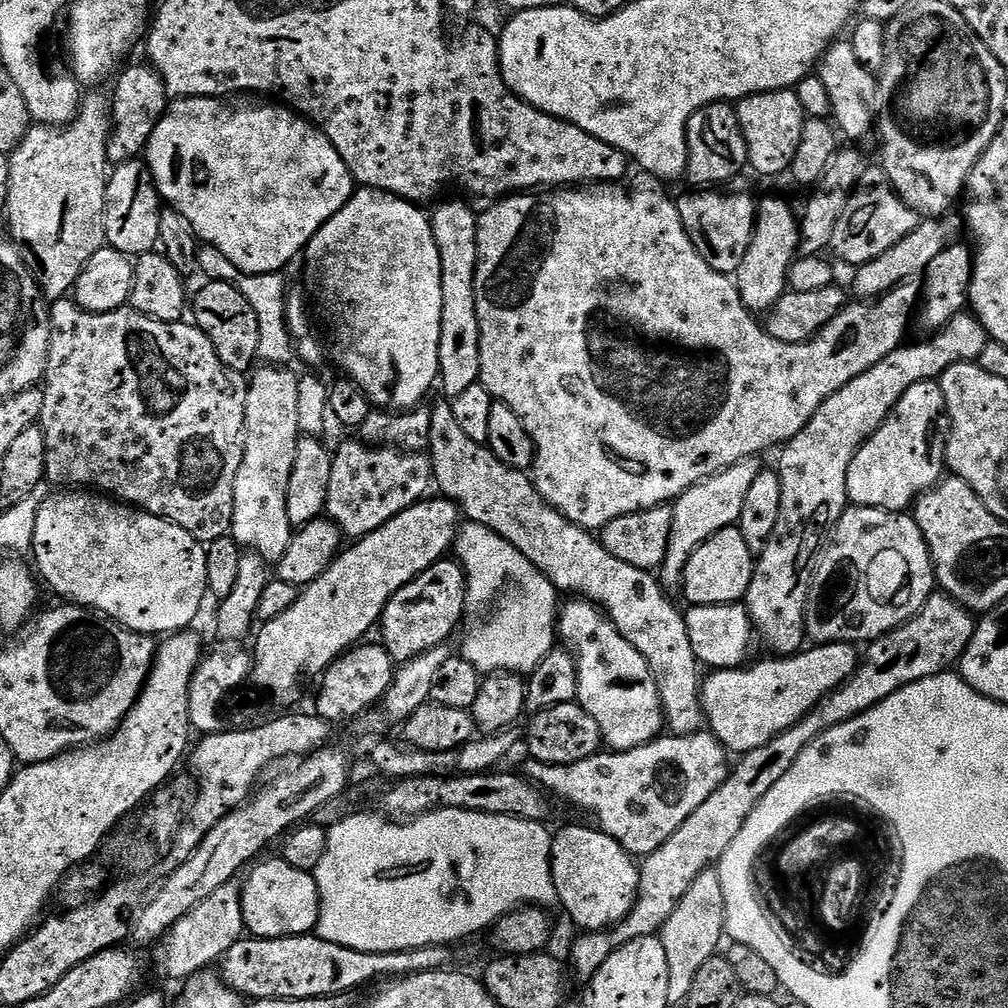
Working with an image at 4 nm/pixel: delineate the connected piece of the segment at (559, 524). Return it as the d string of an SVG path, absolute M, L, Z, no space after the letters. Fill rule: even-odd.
M440 398L437 404L431 405L432 417L430 418L430 442L428 443L426 452L432 461L432 479L435 487L440 487L439 495L445 500L452 500L456 503L457 508L471 523L481 524L490 530L494 530L494 534L498 534L506 542L510 542L510 546L518 549L523 556L541 572L550 583L555 586L557 593L572 592L573 597L589 600L591 604L597 608L604 609L604 612L612 620L612 625L618 630L618 634L622 634L622 638L626 638L626 642L630 642L630 646L634 646L634 650L638 650L638 654L642 654L642 658L646 658L646 662L650 666L650 670L654 674L654 682L658 686L658 698L660 704L664 708L664 723L669 733L677 736L690 736L693 732L701 731L702 728L702 709L700 707L700 690L702 687L702 678L698 676L700 671L694 650L690 647L690 633L686 630L686 622L684 621L684 612L676 609L675 604L668 598L669 593L666 591L663 583L653 573L646 570L638 570L638 566L629 566L627 562L621 562L619 558L614 558L614 554L610 554L610 550L606 550L600 545L599 539L589 529L580 528L574 522L570 522L558 510L554 510L554 506L550 506L542 498L542 494L538 494L535 484L532 483L531 475L527 471L518 468L507 468L500 459L491 452L487 451L485 445L474 442L474 438L466 438L464 433L458 426L457 420L454 418L454 410L451 403L447 399Z

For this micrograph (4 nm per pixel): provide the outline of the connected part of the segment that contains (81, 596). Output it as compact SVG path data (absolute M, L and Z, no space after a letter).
M56 490L46 497L38 510L38 523L34 525L34 542L32 543L30 556L31 559L36 559L34 568L38 573L39 579L43 583L45 580L61 596L59 598L61 601L78 604L82 608L90 608L93 612L100 612L135 632L171 634L191 629L195 625L192 623L195 622L196 615L200 612L200 607L204 604L204 596L206 600L209 595L208 583L206 582L205 545L192 537L186 530L182 530L182 526L178 526L174 522L151 516L148 512L139 511L123 502L117 502L107 495L97 494L92 490Z

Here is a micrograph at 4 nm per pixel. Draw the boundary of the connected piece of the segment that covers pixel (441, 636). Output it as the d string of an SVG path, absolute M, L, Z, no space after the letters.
M445 558L414 578L390 602L386 602L378 625L379 639L397 665L418 658L426 650L451 641L452 631L468 608L468 579L455 559Z

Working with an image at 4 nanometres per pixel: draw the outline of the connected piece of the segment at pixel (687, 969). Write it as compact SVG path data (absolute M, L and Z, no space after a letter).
M709 870L694 878L694 886L682 894L682 902L674 906L674 914L670 914L660 929L658 935L662 946L666 946L666 962L670 965L669 1005L684 1005L690 994L690 986L694 986L694 978L698 978L698 970L702 970L708 959L721 951L720 939L723 941L726 936L725 910L726 898L722 898L720 873Z

